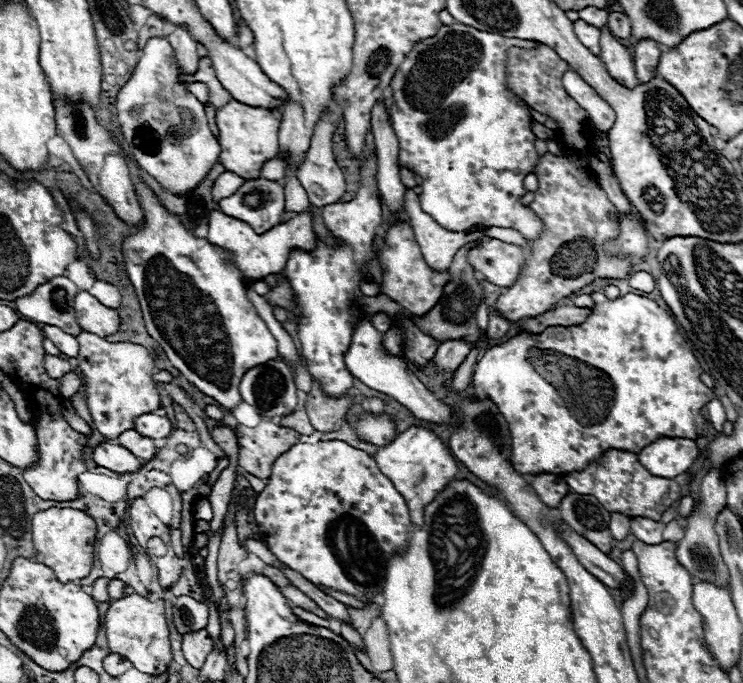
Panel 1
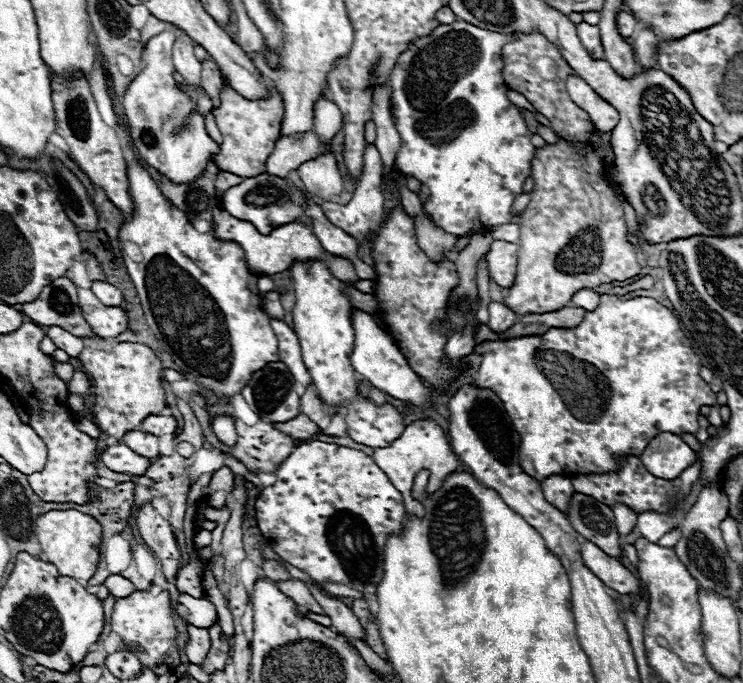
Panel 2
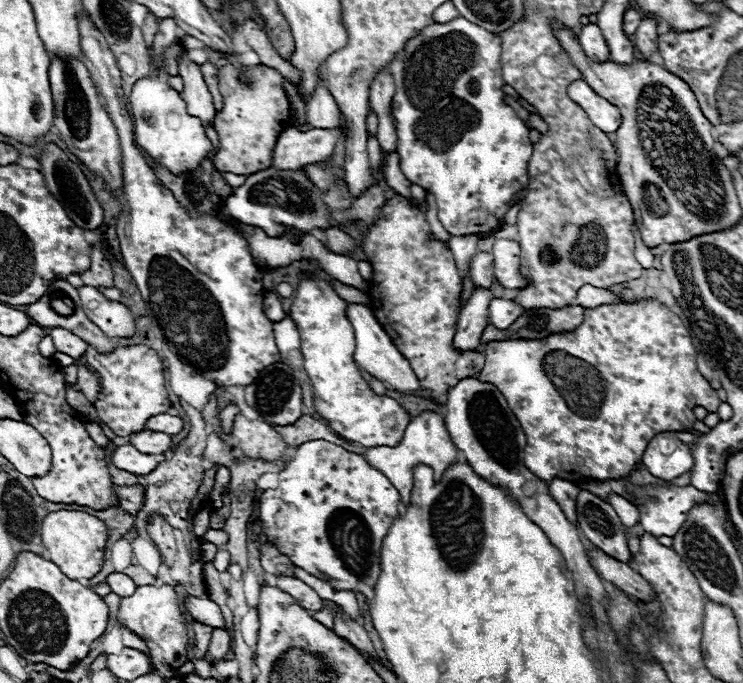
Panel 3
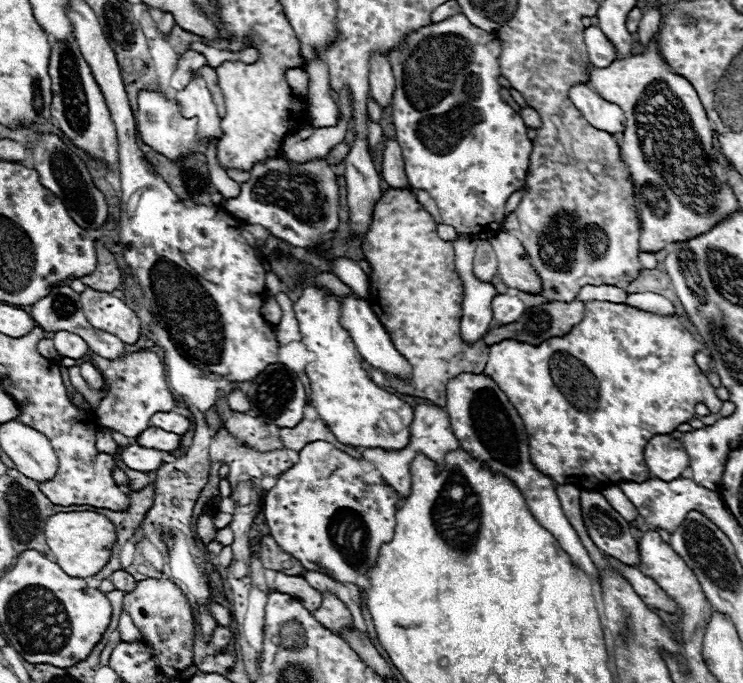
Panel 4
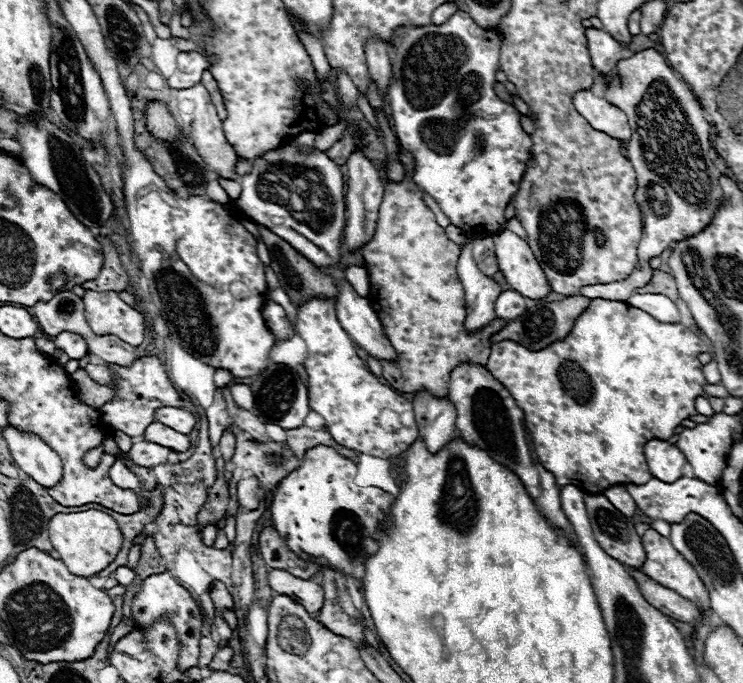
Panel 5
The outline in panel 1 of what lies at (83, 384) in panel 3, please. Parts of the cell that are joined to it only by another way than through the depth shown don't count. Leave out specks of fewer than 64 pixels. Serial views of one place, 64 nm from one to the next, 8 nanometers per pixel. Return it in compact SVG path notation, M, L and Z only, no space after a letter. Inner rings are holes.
M70 372L70 374L64 374L62 378L58 378L60 380L60 394L64 396L64 398L70 398L70 396L74 396L76 392L78 392L78 388L82 386L82 380L78 378L78 374L74 374L74 372Z

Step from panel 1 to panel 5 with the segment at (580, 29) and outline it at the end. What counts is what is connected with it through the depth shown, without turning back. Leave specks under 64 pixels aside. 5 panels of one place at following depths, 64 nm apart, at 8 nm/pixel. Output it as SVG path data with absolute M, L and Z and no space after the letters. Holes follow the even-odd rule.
M588 28L588 52L592 56L592 66L598 72L610 72L618 60L624 58L624 48L606 32L598 28Z

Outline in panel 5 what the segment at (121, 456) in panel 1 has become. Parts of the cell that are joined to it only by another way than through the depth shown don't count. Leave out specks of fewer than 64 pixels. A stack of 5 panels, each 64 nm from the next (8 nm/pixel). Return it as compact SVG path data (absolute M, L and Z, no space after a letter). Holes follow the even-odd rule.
M136 442L132 444L130 452L124 454L124 458L128 462L132 462L134 466L142 466L142 468L154 468L158 464L166 464L168 456L170 456L170 448L158 446L158 444L150 444L150 442Z

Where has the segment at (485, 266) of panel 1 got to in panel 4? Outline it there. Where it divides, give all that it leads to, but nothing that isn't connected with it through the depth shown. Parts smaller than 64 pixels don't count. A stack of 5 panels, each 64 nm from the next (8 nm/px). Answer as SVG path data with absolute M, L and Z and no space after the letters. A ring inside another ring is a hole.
M496 234L492 238L492 248L498 258L498 276L508 288L522 290L526 294L536 294L542 290L540 278L526 260L522 242L510 234Z

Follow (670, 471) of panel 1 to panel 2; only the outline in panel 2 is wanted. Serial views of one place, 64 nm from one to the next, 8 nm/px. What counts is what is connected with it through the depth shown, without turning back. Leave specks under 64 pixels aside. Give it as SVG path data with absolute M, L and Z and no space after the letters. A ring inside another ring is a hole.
M662 432L644 448L640 460L652 476L674 480L694 464L696 456L698 454L680 436Z

